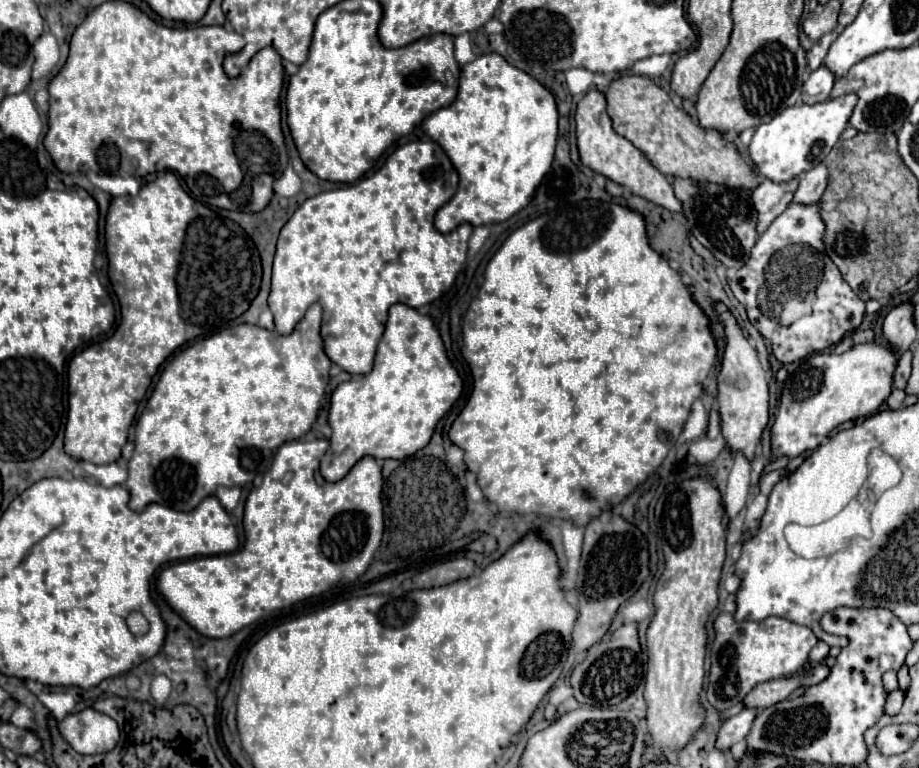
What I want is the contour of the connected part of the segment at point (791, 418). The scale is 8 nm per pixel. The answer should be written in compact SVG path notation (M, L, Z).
M859 343L851 347L851 351L845 351L843 355L835 353L815 353L807 357L795 373L791 373L785 381L779 409L777 409L777 419L771 427L771 451L775 457L799 457L805 451L813 451L819 447L821 439L827 437L837 425L861 417L869 417L879 409L879 405L891 395L893 391L893 375L897 367L899 355L887 347L887 343Z

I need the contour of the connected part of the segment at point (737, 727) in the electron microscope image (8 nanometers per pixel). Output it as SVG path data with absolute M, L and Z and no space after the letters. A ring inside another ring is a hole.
M745 707L741 713L729 717L723 721L723 727L717 737L717 747L721 749L731 749L735 743L747 737L747 731L751 731L751 723L755 721L755 707Z

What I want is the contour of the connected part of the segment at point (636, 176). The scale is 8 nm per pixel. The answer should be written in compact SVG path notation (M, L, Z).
M589 91L577 105L577 113L575 113L575 131L577 131L577 147L581 143L579 155L581 161L591 167L593 171L605 175L607 179L627 187L631 193L641 195L649 201L653 201L655 205L665 207L667 211L675 211L675 213L683 213L683 203L679 203L679 199L673 193L671 181L637 149L633 147L633 143L625 137L621 137L619 133L615 133L611 117L607 115L607 99L601 91Z

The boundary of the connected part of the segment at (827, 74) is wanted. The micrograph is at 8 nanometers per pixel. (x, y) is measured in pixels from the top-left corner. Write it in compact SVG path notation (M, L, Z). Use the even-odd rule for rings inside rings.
M821 65L803 83L803 101L809 105L825 101L833 89L833 83L835 83L835 75L825 65Z

